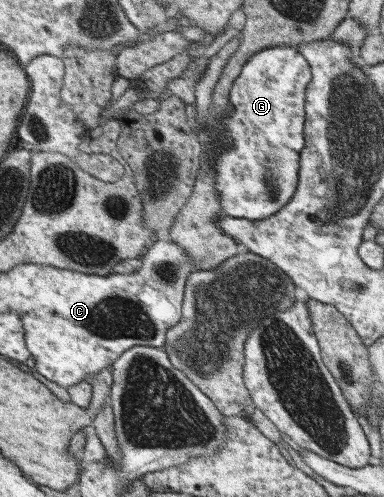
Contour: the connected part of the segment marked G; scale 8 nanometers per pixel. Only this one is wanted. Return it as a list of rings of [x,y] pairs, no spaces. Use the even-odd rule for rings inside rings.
[[[273,46],[267,49],[258,50],[253,54],[253,57],[249,58],[245,62],[243,68],[240,70],[240,75],[233,81],[231,88],[228,90],[229,109],[225,115],[225,119],[221,121],[221,124],[225,126],[225,134],[229,136],[231,140],[230,148],[221,148],[220,150],[213,150],[210,153],[212,162],[210,168],[214,171],[213,183],[217,198],[219,199],[219,206],[223,215],[232,218],[243,218],[251,221],[265,220],[267,217],[272,216],[275,212],[279,212],[280,208],[283,208],[289,199],[293,197],[295,187],[298,182],[299,171],[299,152],[303,149],[303,115],[304,115],[304,94],[307,84],[311,80],[311,73],[309,73],[308,62],[305,58],[301,57],[297,51],[297,47],[289,46]]]

